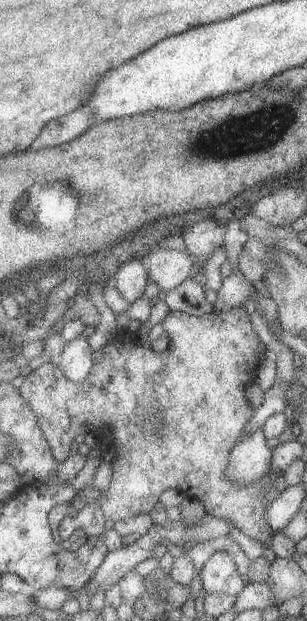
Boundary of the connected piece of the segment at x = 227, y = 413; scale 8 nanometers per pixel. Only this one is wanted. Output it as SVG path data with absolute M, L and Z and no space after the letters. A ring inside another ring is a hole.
M243 306L229 311L212 311L202 316L171 311L162 324L170 338L169 348L164 352L153 352L148 343L141 344L136 334L116 332L113 339L100 350L103 358L97 362L92 376L84 384L72 382L59 364L51 362L31 372L25 384L20 386L23 396L38 413L51 445L55 444L55 454L63 452L63 444L69 444L67 438L86 436L88 433L120 449L112 461L116 472L111 491L102 492L96 487L81 491L75 501L67 502L67 506L59 506L61 512L57 508L55 520L81 513L89 504L99 504L111 523L131 520L139 514L150 515L155 508L159 508L163 492L171 492L175 488L186 496L198 499L210 516L232 523L246 536L265 544L273 533L266 522L266 508L287 487L283 473L273 479L269 472L261 481L249 487L237 487L224 478L224 471L231 450L254 415L254 408L246 399L246 388L257 381L255 371L267 350L266 345L252 328L250 316ZM270 480L275 487L269 494L264 494L262 491Z

